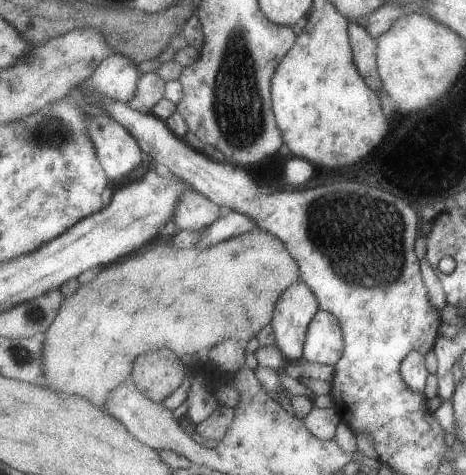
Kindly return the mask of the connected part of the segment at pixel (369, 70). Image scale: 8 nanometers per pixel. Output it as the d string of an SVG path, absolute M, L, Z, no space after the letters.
M355 22L347 24L347 36L352 59L359 76L362 77L368 88L377 93L380 89L382 90L382 82L375 62L377 41L367 34L364 26Z

